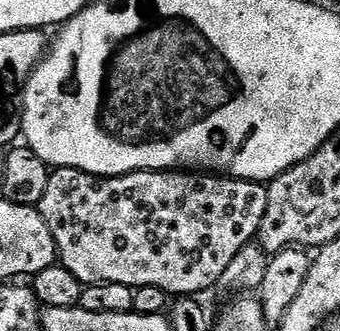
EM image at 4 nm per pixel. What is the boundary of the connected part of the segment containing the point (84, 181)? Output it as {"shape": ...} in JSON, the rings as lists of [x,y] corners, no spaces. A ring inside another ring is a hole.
{"shape":[[[58,168],[50,171],[47,191],[43,193],[39,211],[43,222],[47,222],[47,230],[51,230],[51,238],[57,247],[57,259],[61,267],[71,270],[75,278],[79,278],[82,286],[91,284],[122,284],[131,289],[141,287],[158,287],[173,298],[193,298],[196,292],[205,292],[209,287],[220,285],[223,270],[231,266],[235,254],[243,250],[243,246],[254,243],[257,231],[261,229],[263,214],[267,214],[268,187],[256,180],[234,180],[224,174],[194,174],[189,170],[166,170],[164,172],[129,172],[126,176],[110,176],[98,178],[90,172],[78,168]]]}

